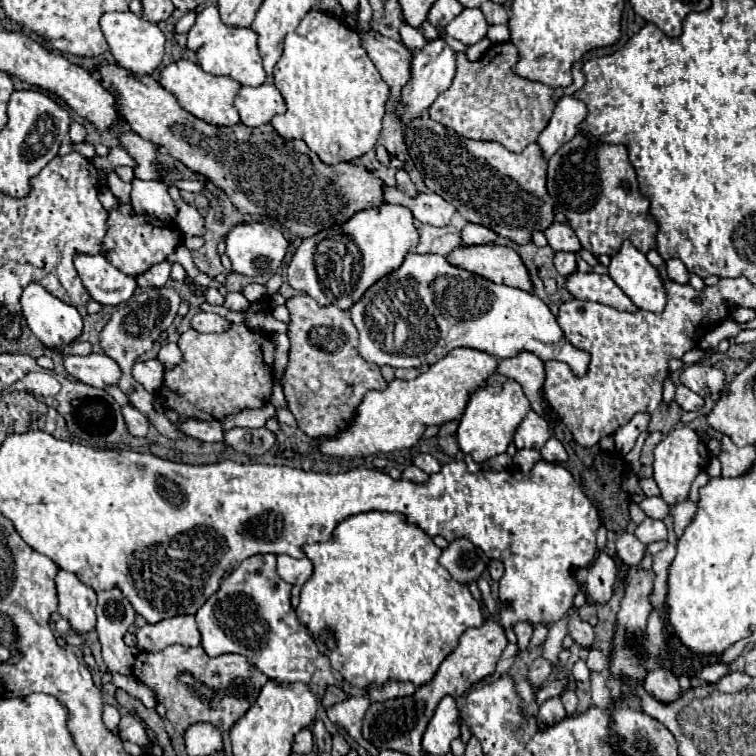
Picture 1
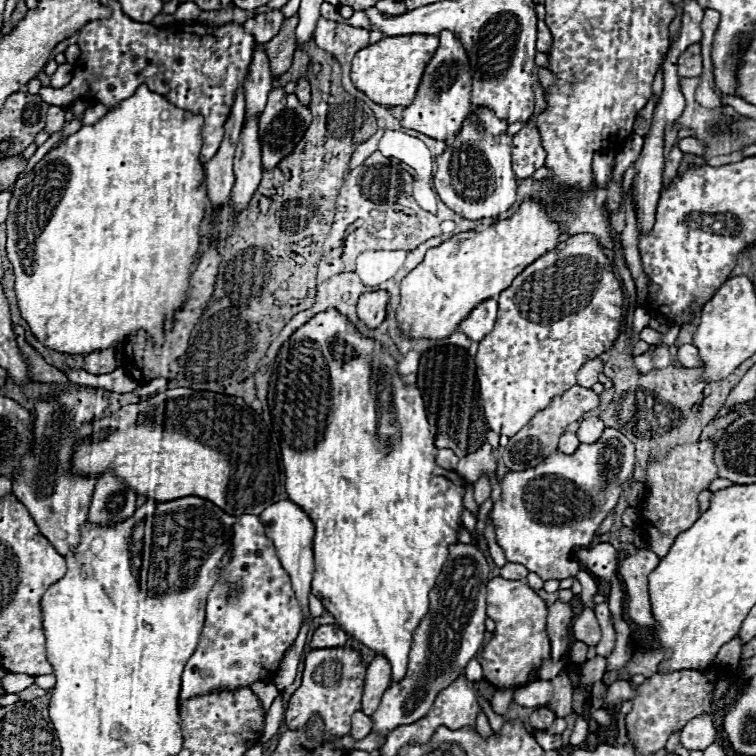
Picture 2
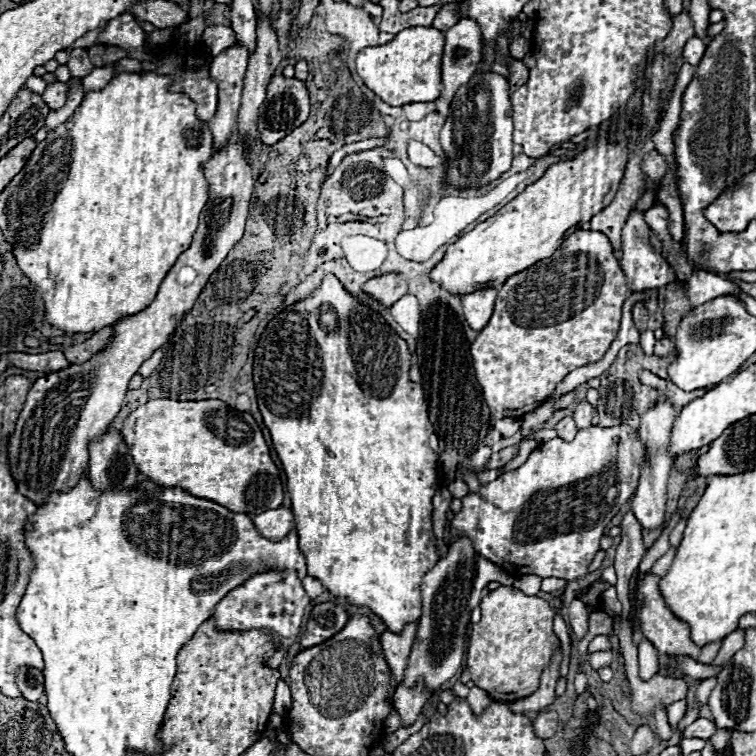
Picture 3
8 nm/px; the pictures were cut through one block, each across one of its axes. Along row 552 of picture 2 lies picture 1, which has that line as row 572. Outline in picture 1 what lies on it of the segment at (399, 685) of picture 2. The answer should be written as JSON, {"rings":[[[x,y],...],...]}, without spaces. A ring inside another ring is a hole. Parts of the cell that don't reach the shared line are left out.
{"rings":[[[468,538],[452,540],[444,550],[438,562],[450,572],[450,576],[460,584],[476,582],[486,570],[488,556],[482,548],[474,546]]]}

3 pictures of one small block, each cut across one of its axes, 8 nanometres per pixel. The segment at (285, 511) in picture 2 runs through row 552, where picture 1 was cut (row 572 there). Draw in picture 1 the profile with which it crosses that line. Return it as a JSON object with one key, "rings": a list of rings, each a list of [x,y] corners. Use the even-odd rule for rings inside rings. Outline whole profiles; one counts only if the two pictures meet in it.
{"rings":[[[278,556],[278,574],[286,582],[302,586],[312,576],[312,562],[308,558],[298,560],[292,556]]]}

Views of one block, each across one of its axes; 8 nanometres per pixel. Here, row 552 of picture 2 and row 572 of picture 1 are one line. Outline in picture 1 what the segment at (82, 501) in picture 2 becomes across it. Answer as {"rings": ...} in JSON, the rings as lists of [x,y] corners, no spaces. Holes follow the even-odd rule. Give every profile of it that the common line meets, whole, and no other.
{"rings":[[[60,570],[56,576],[58,588],[58,614],[70,622],[78,634],[86,634],[96,626],[96,592],[82,584],[76,574]]]}

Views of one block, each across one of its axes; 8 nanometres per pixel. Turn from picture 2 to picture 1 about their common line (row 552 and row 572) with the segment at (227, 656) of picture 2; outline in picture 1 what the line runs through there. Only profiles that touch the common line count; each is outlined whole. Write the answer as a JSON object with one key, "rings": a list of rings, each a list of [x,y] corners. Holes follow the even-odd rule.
{"rings":[[[256,554],[242,560],[220,584],[218,592],[214,592],[196,612],[204,652],[208,656],[226,652],[242,654],[274,682],[310,684],[316,670],[314,660],[318,656],[318,646],[296,616],[290,604],[290,590],[292,586],[276,572],[276,554]]]}

